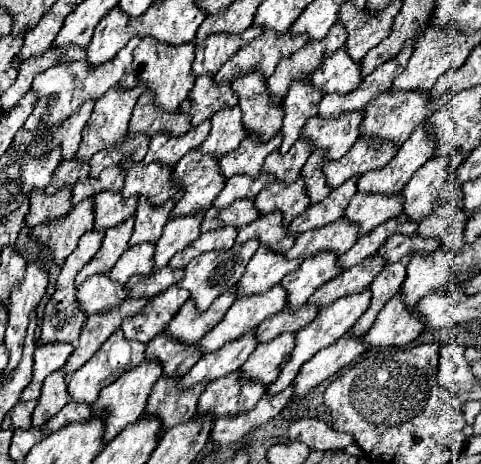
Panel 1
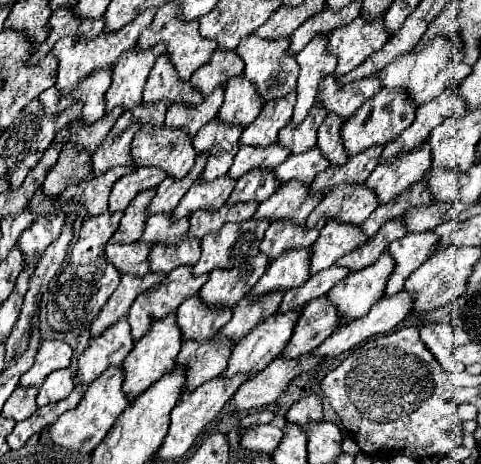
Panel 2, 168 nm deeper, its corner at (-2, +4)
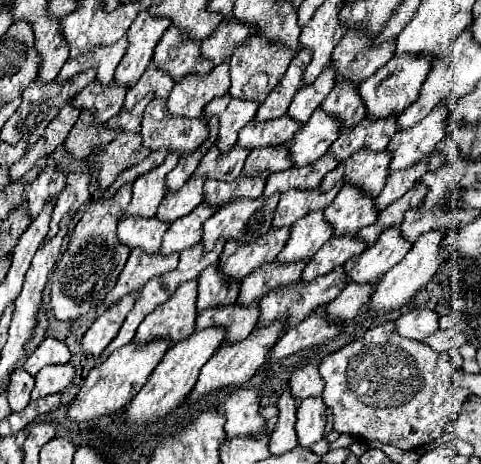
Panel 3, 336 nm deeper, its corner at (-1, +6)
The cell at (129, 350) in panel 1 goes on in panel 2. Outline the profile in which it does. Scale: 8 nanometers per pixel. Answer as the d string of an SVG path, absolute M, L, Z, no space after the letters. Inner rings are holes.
M126 318L112 324L102 336L92 338L88 348L78 358L80 382L88 386L98 378L106 368L122 368L124 358L132 352L134 340L130 336L130 324Z

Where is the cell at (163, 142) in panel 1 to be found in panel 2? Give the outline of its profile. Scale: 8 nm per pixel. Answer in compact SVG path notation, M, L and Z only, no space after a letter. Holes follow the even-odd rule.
M216 88L198 108L190 108L186 104L172 104L166 112L166 128L176 130L188 130L188 136L194 138L196 132L206 126L210 120L216 118L218 110L222 106L222 88Z

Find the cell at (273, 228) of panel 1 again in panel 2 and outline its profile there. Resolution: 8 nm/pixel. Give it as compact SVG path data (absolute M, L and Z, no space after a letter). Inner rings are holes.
M286 182L282 184L266 202L258 206L254 218L262 220L292 220L298 224L306 224L308 214L320 204L320 194L310 194L302 182Z

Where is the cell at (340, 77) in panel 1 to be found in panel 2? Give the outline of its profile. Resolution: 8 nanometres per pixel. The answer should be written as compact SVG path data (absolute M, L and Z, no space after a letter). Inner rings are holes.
M362 16L348 26L336 28L328 38L328 52L336 56L338 66L334 76L342 78L346 72L358 68L370 54L380 50L388 40L382 20L366 22Z

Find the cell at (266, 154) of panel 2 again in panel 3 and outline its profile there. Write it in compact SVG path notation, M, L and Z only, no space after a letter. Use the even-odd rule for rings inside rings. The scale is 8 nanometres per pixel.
M281 116L273 122L257 122L251 120L245 124L245 128L239 130L239 146L243 148L261 148L261 146L275 146L275 144L289 144L293 140L293 134L297 132L297 122L293 118Z

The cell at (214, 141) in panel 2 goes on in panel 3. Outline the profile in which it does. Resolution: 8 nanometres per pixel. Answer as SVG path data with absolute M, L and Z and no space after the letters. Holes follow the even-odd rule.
M223 94L221 98L213 98L203 110L205 118L217 116L221 126L219 126L219 140L217 146L221 152L227 152L229 146L237 142L237 132L255 118L259 104L249 102L249 100L235 100L229 94Z

